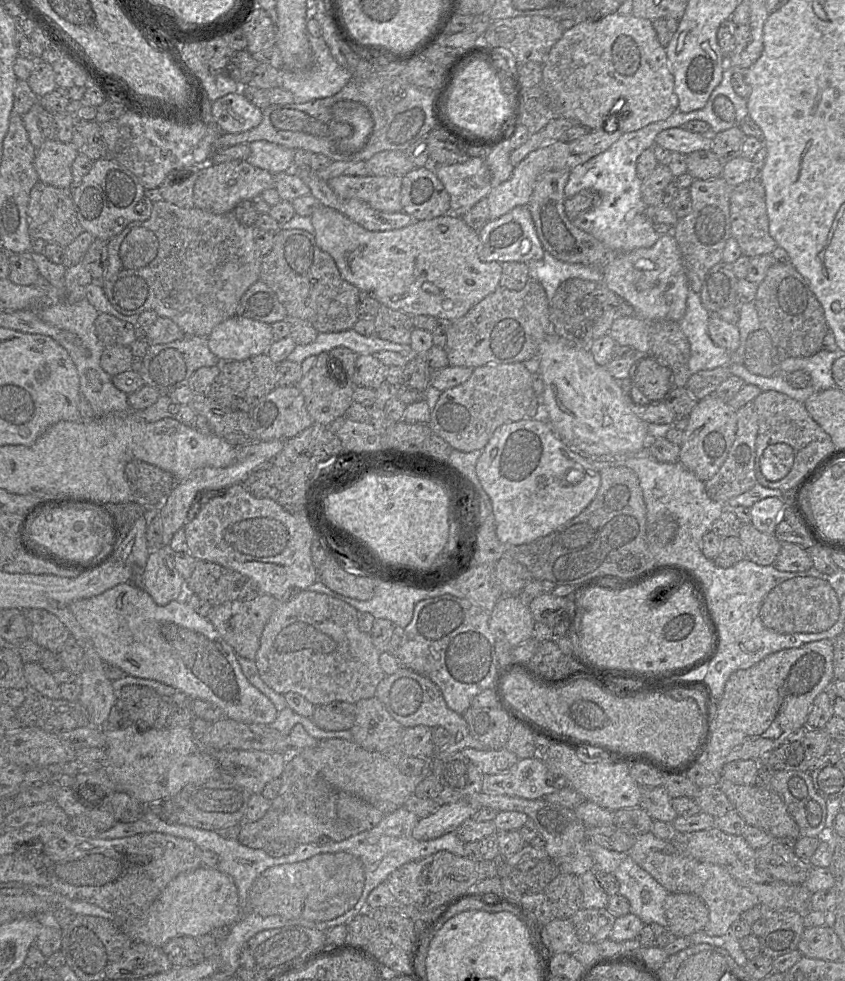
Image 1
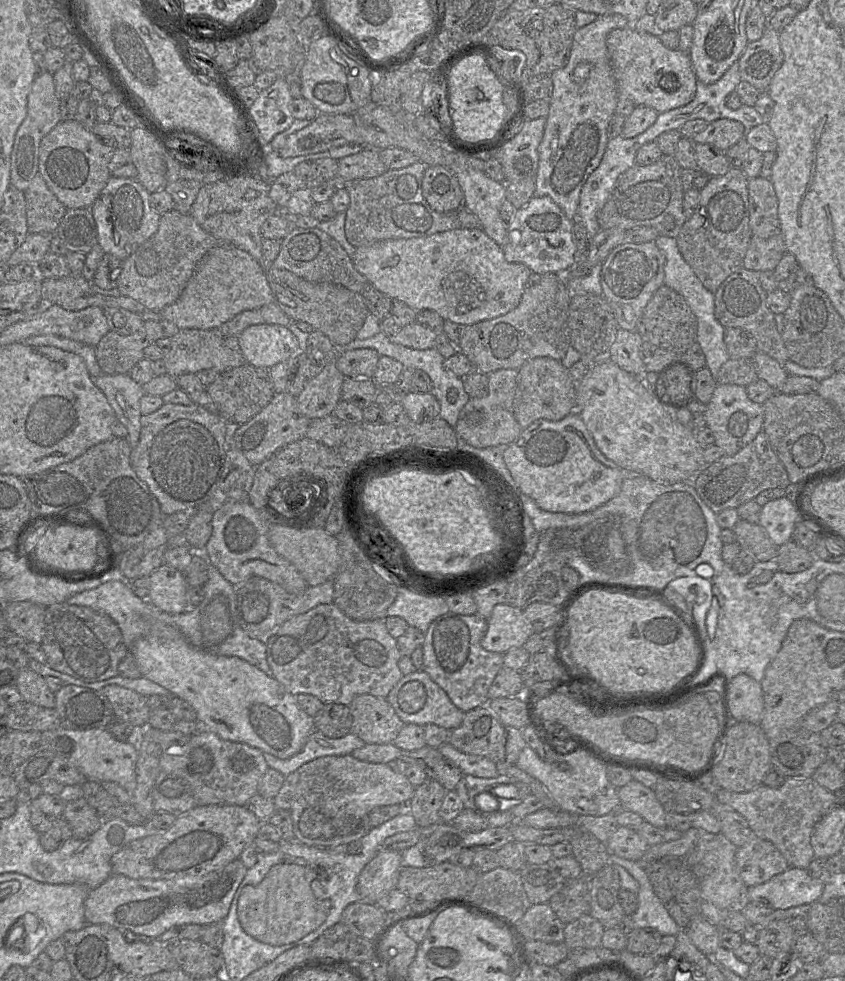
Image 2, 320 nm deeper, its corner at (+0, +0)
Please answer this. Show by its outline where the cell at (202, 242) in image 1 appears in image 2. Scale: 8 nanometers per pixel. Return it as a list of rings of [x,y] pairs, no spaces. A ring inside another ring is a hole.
[[[172,209],[160,216],[157,232],[122,261],[117,289],[148,310],[161,312],[180,297],[203,256],[221,245],[224,242],[206,232],[191,214]]]

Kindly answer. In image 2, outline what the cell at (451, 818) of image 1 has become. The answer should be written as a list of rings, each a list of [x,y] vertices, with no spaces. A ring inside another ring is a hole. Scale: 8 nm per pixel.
[[[380,849],[360,872],[356,890],[361,902],[377,904],[396,888],[401,870],[401,852]]]

